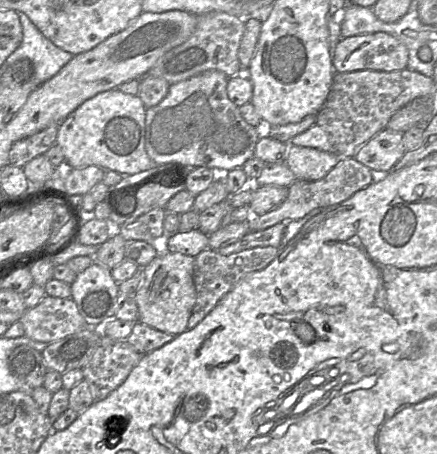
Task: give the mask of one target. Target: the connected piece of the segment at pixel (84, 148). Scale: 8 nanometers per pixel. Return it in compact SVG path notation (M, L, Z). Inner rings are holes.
M111 89L83 102L59 125L56 143L64 155L64 165L68 168L98 166L123 175L135 175L157 166L149 157L145 145L146 107L137 95L126 94L119 89Z

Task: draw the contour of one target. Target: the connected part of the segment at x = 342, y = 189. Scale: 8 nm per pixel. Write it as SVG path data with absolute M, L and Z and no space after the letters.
M340 158L339 162L324 178L316 181L296 180L293 182L288 187L288 196L284 202L263 215L251 218L249 221L250 231L260 231L278 223L301 219L317 208L336 206L370 185L377 177L370 168L355 158Z

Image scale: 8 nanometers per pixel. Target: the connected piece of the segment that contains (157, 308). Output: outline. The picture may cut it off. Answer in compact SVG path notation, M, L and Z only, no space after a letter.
M161 247L161 252L143 268L144 280L136 292L139 322L172 335L188 330L188 320L196 302L194 260L193 256L168 252Z

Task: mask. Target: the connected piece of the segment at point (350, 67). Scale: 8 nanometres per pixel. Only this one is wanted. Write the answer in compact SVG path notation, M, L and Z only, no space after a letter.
M385 32L342 38L333 53L336 72L375 70L392 72L408 66L407 47Z

